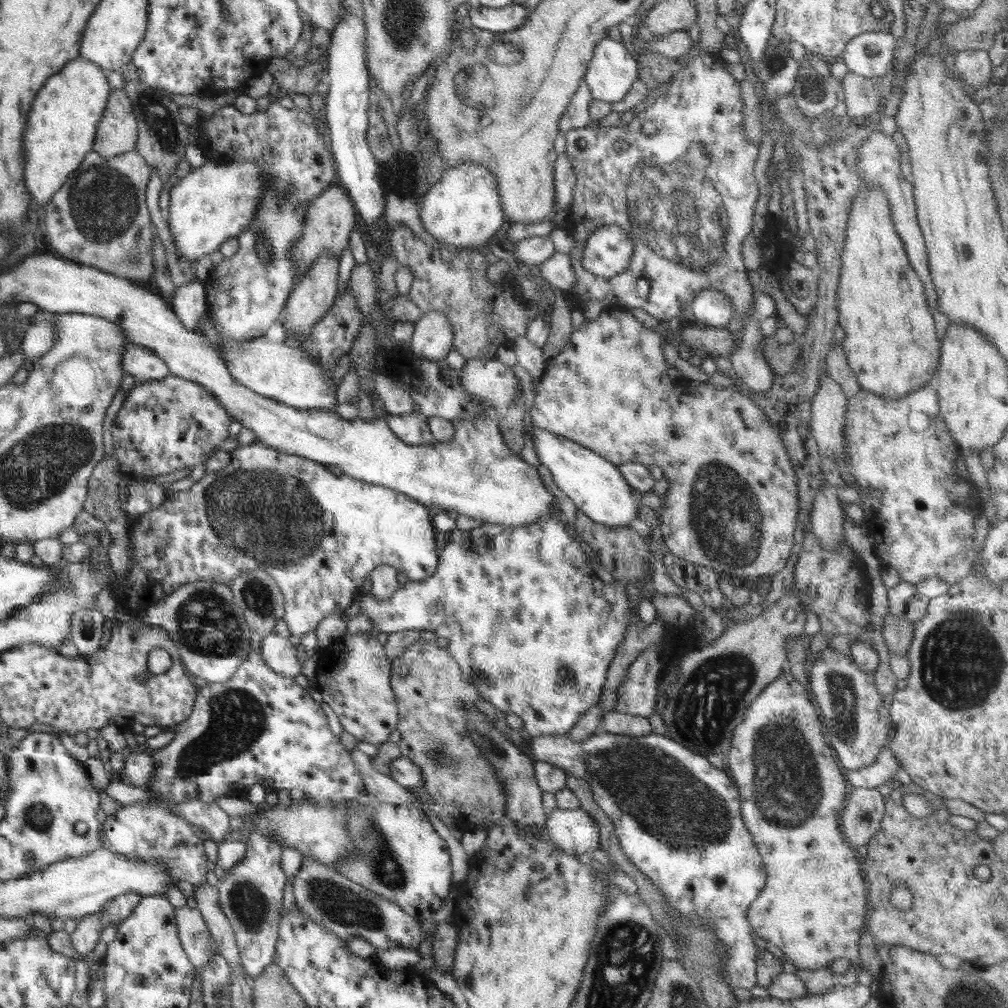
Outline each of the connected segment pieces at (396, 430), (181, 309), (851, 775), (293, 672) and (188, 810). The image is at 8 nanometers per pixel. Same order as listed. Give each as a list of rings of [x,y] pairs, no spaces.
[[[419,413],[388,415],[385,420],[390,431],[406,444],[428,445],[437,442],[431,434],[427,419]]]
[[[194,270],[194,277],[191,278],[191,281],[188,281],[186,284],[180,285],[179,287],[175,288],[173,299],[170,302],[170,305],[173,307],[173,311],[178,315],[178,318],[185,324],[185,327],[190,330],[196,330],[196,326],[198,326],[198,320],[200,318],[203,318],[207,315],[207,309],[208,306],[206,304],[206,295],[205,295],[205,288],[203,287],[203,283],[195,276],[195,270]]]
[[[884,745],[877,756],[876,762],[858,770],[847,770],[844,776],[855,787],[876,788],[880,784],[888,783],[891,778],[896,777],[901,764],[895,758],[896,755],[893,755],[887,745]]]
[[[272,633],[262,639],[260,652],[264,662],[274,672],[286,678],[295,678],[302,674],[302,663],[298,660],[295,646],[290,639]]]
[[[185,800],[173,804],[171,811],[187,820],[192,832],[203,842],[212,840],[220,843],[232,836],[230,817],[215,802],[206,804],[200,800]]]

